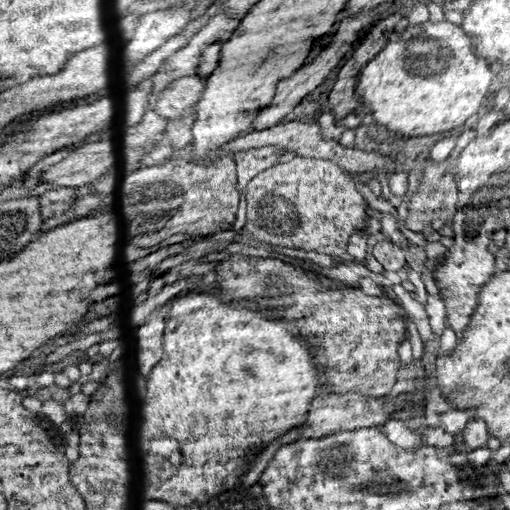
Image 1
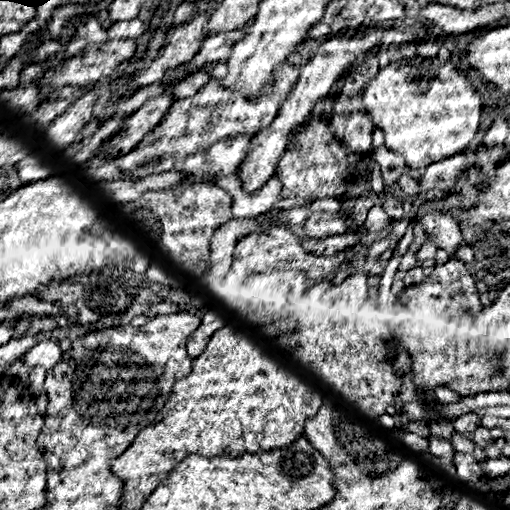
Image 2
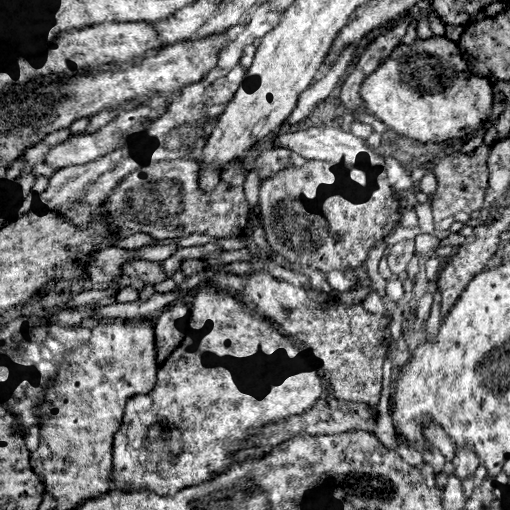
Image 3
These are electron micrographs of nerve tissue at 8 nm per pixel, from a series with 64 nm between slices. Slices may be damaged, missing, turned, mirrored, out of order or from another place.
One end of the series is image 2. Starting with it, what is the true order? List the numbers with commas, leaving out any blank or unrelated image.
2, 1, 3

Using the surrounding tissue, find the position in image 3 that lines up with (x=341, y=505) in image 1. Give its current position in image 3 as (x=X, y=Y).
(x=350, y=501)

